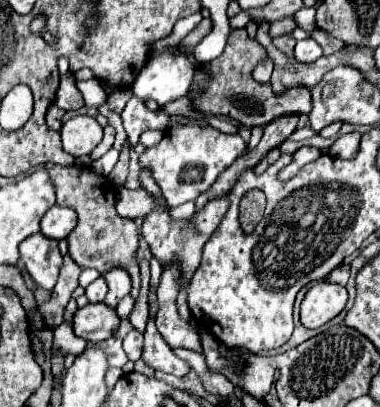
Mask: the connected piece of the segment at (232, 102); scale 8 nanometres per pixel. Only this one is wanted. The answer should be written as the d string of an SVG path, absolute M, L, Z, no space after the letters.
M244 28L232 30L230 40L226 44L226 50L222 52L220 58L210 62L210 66L200 66L194 72L194 82L188 90L188 98L192 106L202 112L202 114L216 114L216 116L228 116L242 126L266 126L270 120L282 116L282 114L308 114L312 108L310 100L310 88L306 86L292 86L282 94L274 94L272 82L262 84L252 78L254 68L262 62L268 60L266 48L250 40Z

